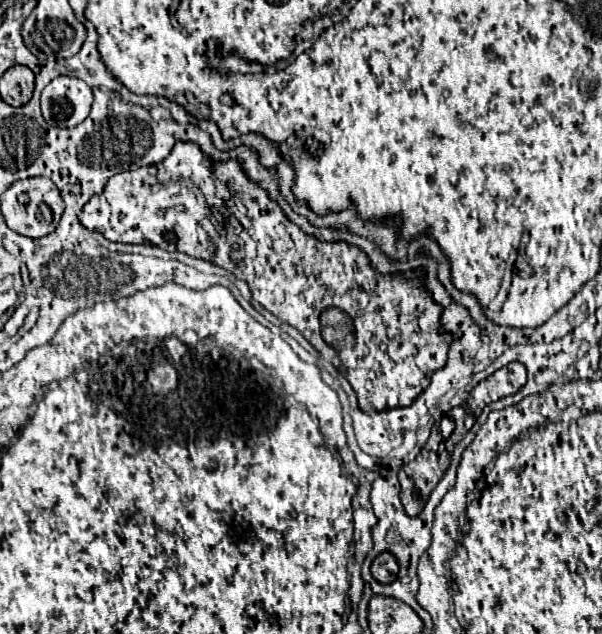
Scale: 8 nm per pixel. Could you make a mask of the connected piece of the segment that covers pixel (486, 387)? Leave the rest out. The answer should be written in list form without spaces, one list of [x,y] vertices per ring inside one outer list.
[[[511,362],[497,370],[495,374],[491,374],[489,378],[485,378],[483,382],[479,382],[465,400],[465,404],[447,412],[447,416],[455,420],[457,428],[471,428],[475,424],[475,418],[489,402],[515,394],[521,386],[525,386],[525,380],[527,380],[525,366],[521,362]]]

